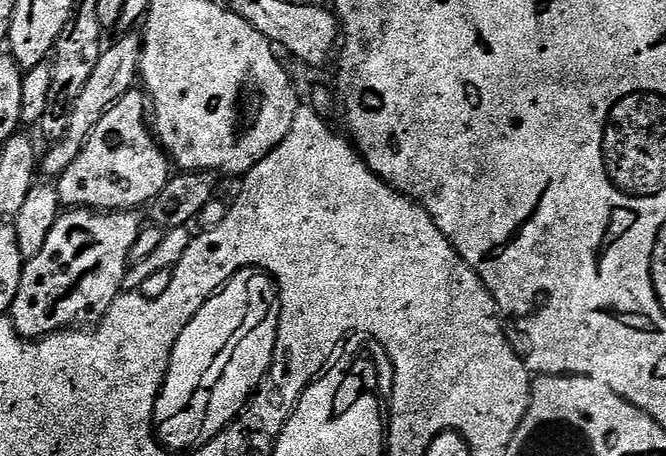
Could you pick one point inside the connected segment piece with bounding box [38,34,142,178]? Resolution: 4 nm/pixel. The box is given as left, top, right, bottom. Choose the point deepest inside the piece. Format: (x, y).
(118, 66)

